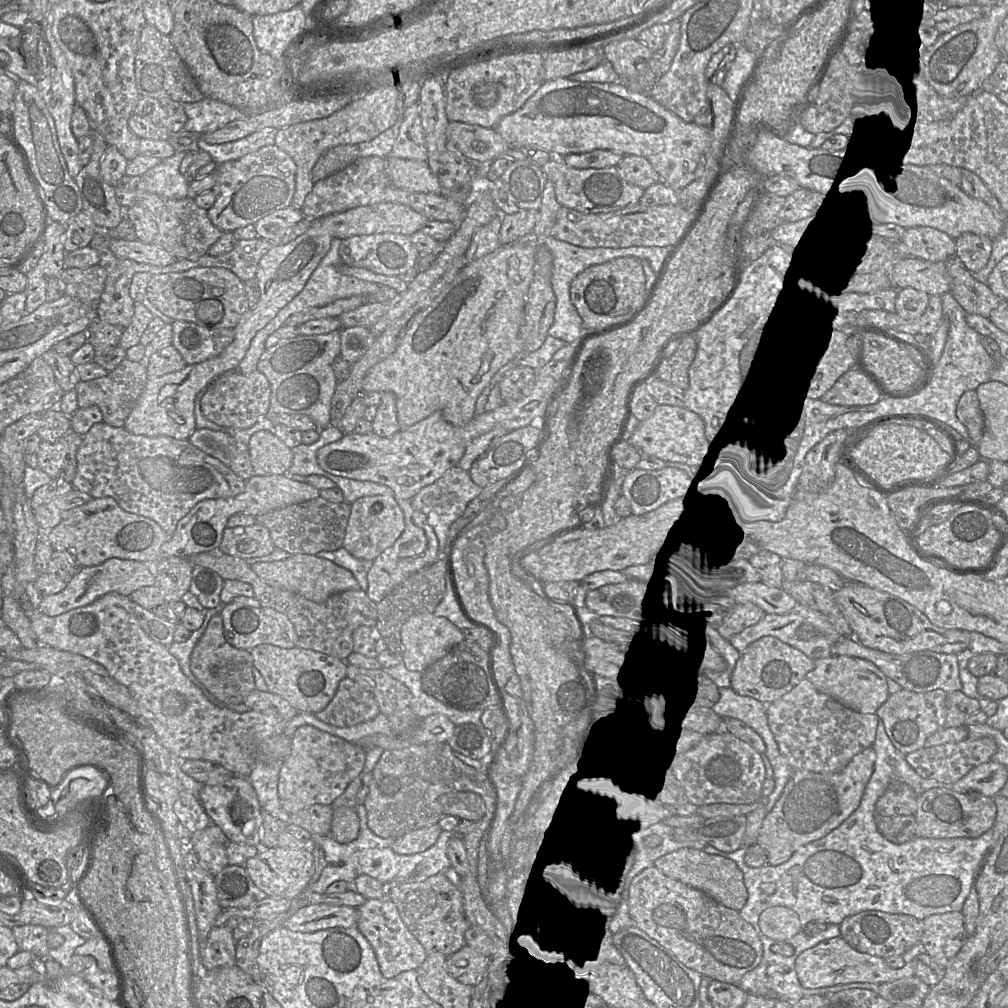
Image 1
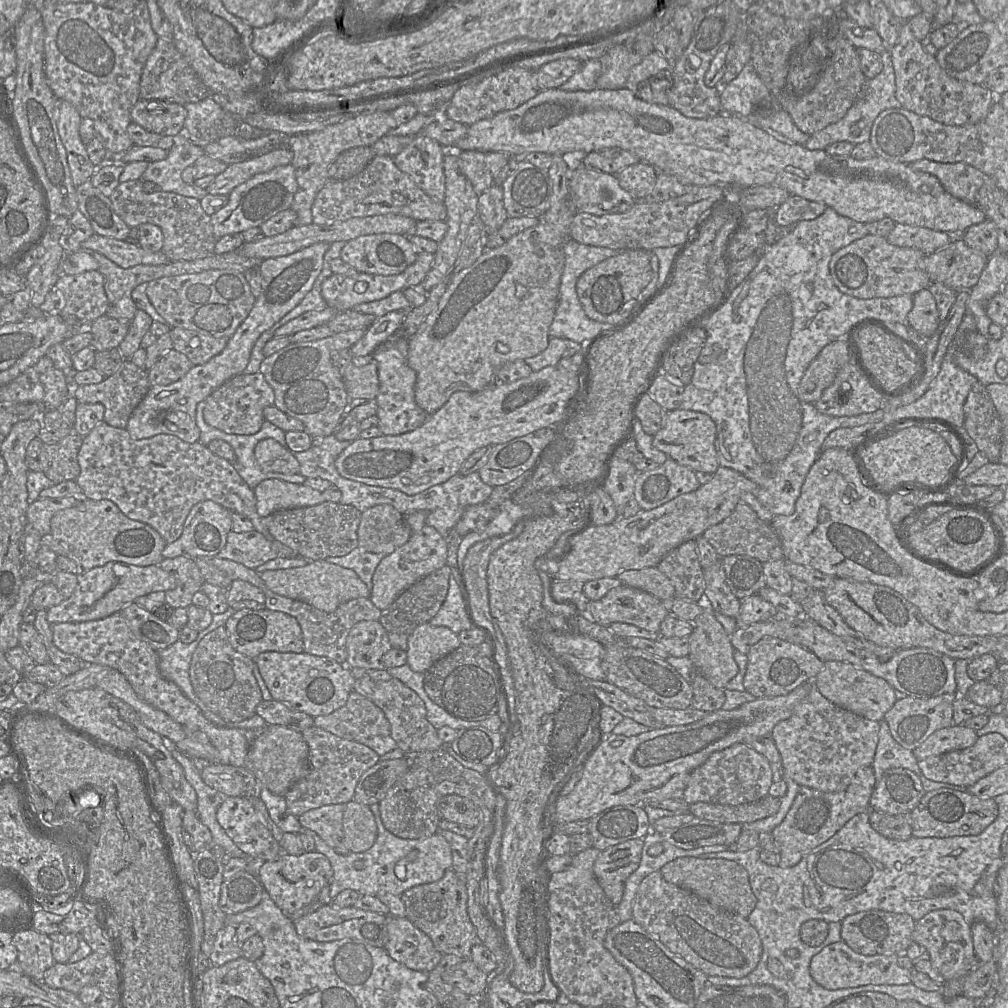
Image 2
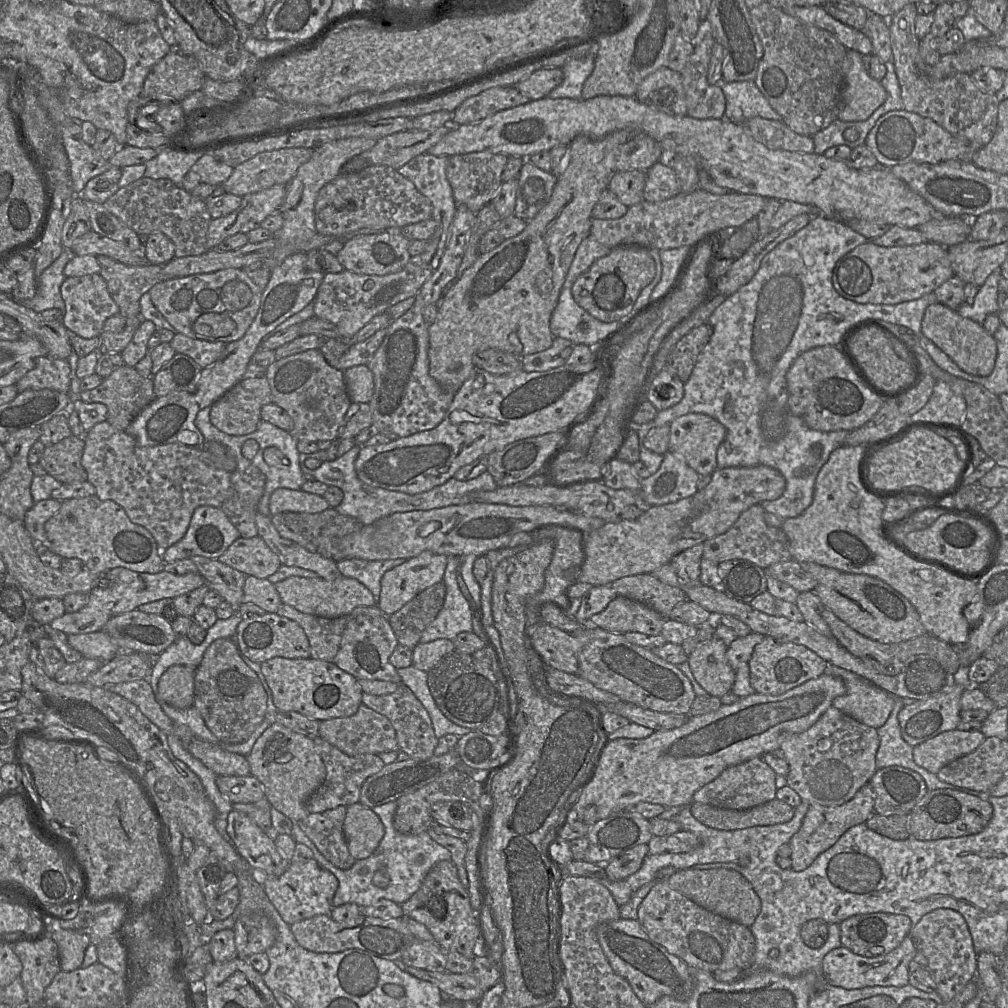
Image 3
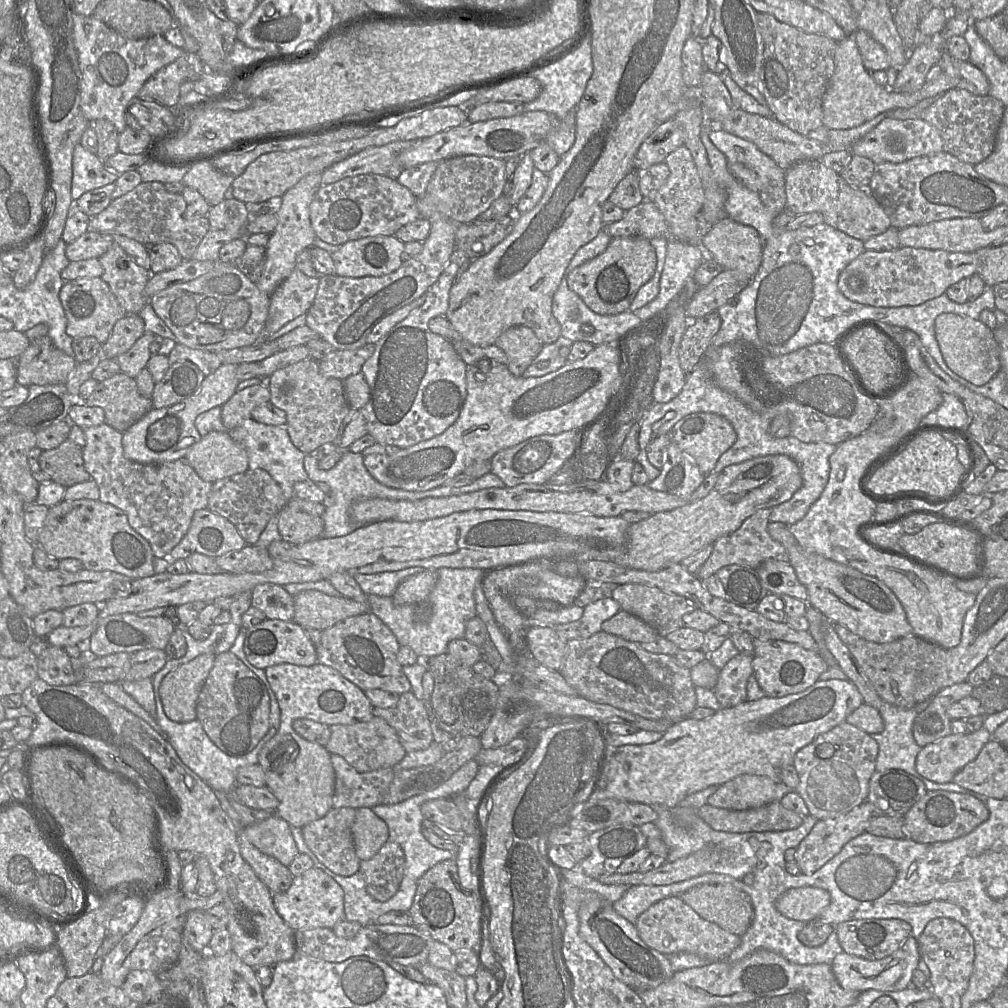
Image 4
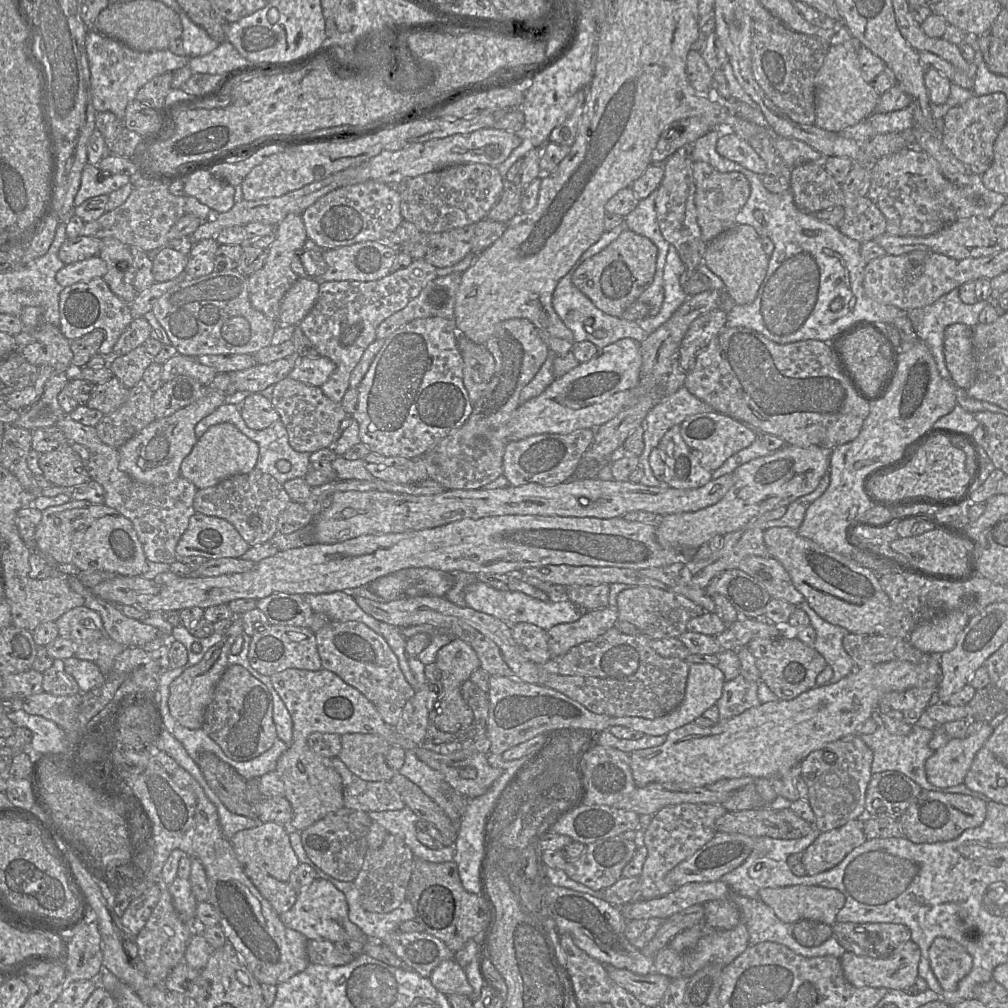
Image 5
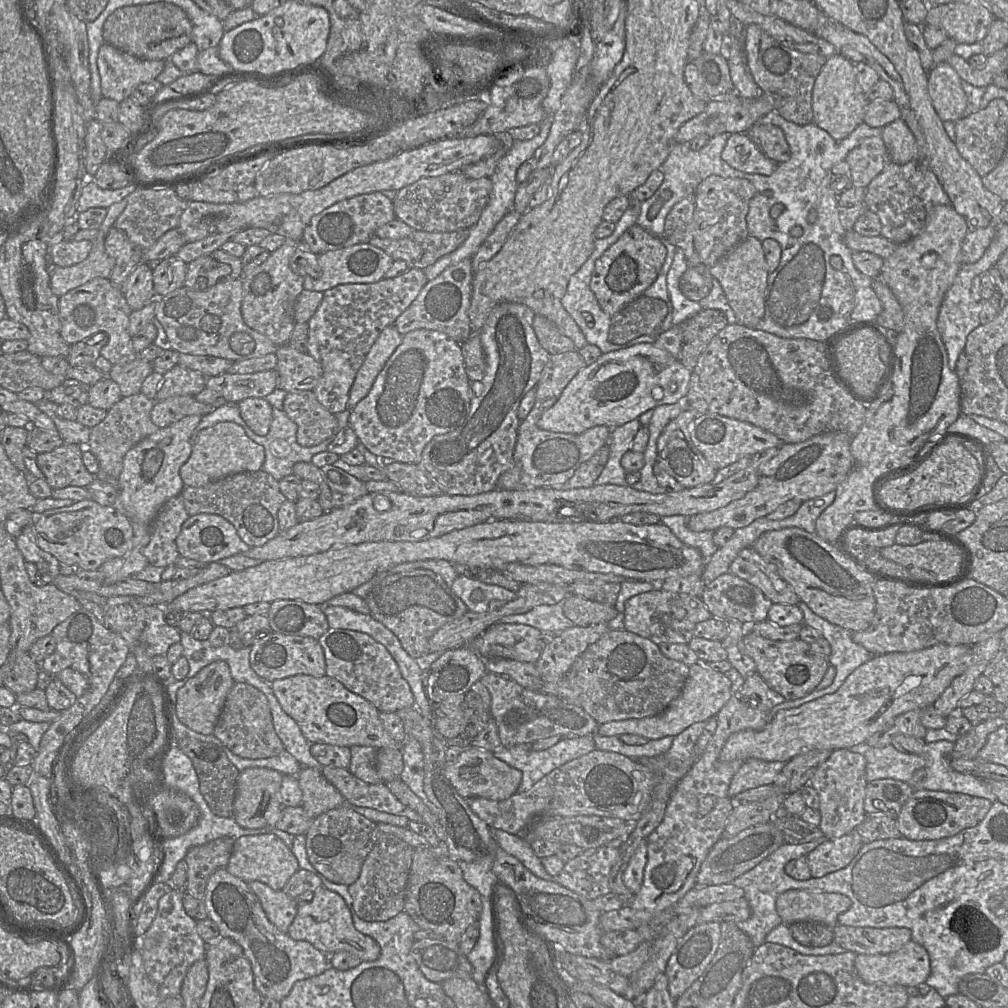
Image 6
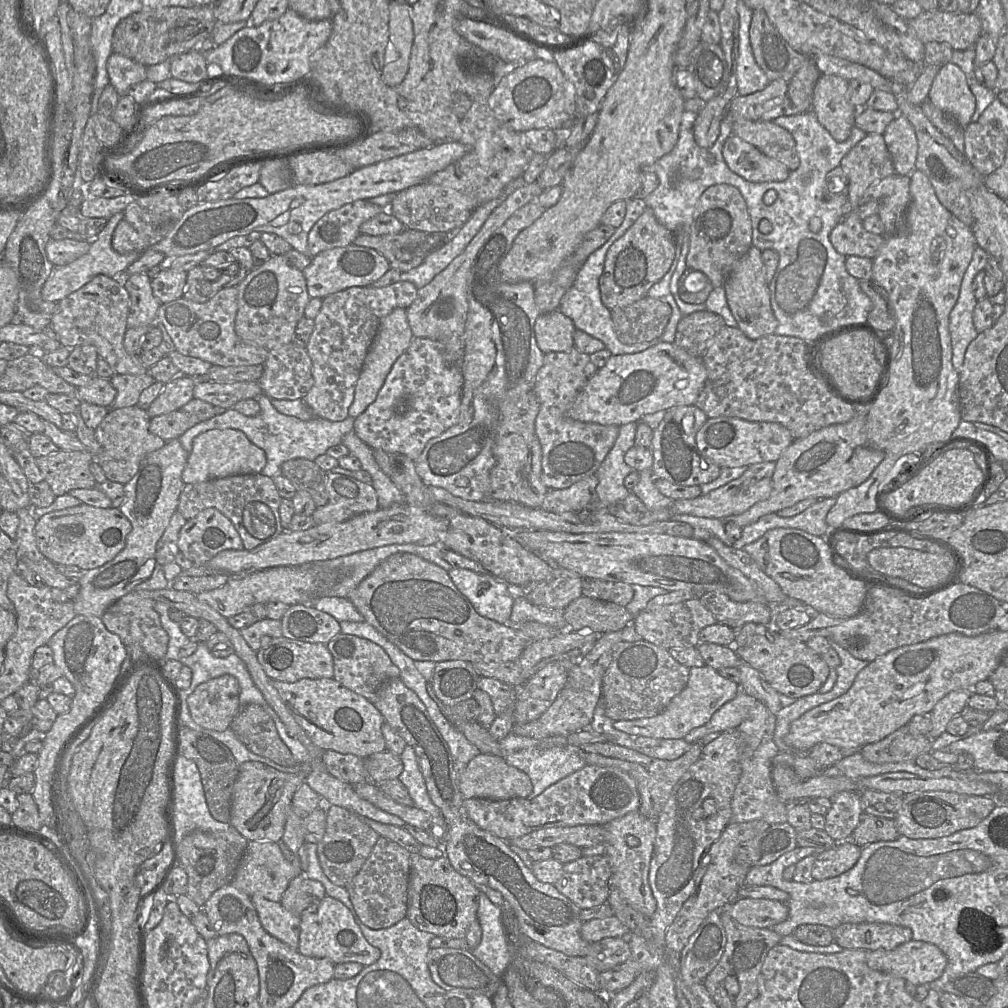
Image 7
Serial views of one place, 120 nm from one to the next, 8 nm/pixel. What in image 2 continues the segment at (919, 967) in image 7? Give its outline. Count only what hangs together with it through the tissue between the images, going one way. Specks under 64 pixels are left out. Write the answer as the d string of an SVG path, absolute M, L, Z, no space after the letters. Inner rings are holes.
M843 940L824 946L812 957L810 974L819 985L830 990L864 985L903 985L912 982L911 970L899 966L897 954L858 954Z

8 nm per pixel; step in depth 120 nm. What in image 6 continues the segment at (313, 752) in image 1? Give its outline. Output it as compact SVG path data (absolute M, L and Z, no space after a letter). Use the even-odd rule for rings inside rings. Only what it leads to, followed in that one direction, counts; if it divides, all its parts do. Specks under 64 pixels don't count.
M323 766L322 774L346 800L346 804L351 806L368 807L394 815L404 816L410 821L423 822L423 818L410 807L402 804L388 789L386 783L369 784L352 774L347 768L336 766Z

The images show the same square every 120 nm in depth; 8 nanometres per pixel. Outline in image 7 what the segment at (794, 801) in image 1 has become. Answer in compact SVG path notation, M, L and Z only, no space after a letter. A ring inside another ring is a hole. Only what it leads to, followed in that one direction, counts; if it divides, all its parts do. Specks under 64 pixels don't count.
M848 839L818 852L811 872L813 880L825 880L847 872L857 863L861 849L862 847Z

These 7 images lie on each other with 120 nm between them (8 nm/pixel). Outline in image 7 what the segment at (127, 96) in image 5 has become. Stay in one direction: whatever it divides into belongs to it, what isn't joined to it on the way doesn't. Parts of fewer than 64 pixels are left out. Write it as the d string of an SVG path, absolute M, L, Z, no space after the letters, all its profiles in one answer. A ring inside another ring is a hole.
M112 53L107 60L110 84L120 96L127 95L128 89L146 80L146 67L123 55Z

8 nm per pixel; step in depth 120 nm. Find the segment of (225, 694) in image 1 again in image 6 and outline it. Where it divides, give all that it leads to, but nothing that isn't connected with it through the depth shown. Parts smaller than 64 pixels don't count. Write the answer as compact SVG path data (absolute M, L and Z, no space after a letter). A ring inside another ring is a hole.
M235 682L229 691L213 734L234 754L247 759L262 759L279 755L285 750L275 732L267 697L254 686Z

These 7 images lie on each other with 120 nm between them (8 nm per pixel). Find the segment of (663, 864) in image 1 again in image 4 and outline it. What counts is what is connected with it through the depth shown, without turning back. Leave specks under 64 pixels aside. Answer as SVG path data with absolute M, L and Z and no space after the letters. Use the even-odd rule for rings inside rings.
M702 884L679 896L702 918L739 936L754 917L750 896L731 884Z

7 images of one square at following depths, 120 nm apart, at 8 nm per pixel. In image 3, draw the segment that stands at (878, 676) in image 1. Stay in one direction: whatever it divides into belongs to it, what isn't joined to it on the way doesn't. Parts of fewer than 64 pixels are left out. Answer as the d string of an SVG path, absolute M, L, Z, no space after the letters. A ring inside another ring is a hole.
M842 680L846 693L833 699L832 705L855 720L878 729L885 724L896 697L867 680Z

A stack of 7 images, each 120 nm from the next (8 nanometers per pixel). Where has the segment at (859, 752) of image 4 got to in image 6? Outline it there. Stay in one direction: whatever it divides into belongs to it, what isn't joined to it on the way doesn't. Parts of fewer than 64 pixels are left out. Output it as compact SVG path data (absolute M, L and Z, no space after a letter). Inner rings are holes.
M847 748L832 750L831 755L821 763L809 780L819 796L819 829L823 837L834 839L848 834L861 824L865 817L866 759L863 755Z

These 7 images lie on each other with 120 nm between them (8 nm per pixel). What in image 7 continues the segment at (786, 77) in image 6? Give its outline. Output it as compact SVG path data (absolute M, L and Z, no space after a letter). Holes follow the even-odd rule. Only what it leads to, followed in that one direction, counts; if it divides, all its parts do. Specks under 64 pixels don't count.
M762 9L753 10L749 38L755 61L770 82L781 77L791 77L796 74L801 81L817 83L819 77L822 75L812 61L795 51L785 41Z

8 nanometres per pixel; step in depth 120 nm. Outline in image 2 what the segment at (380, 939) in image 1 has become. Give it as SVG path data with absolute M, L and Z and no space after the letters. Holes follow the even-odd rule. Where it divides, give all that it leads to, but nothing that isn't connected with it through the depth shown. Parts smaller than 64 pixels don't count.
M388 915L386 928L388 940L384 949L392 959L423 972L430 972L438 965L443 954L407 917Z

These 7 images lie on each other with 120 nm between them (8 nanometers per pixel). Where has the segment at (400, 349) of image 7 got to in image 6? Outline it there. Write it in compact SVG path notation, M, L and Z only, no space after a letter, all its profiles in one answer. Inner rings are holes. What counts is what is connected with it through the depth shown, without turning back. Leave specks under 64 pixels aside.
M386 326L378 335L359 367L349 391L347 409L351 410L369 392L376 376L402 340L395 326Z

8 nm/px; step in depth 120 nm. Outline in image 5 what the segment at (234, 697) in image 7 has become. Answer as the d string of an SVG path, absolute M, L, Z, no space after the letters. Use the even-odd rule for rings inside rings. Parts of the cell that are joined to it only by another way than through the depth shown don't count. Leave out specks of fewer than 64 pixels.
M236 615L221 641L212 646L198 664L186 668L171 683L168 699L169 710L172 717L182 726L188 729L202 728L205 711L213 699L216 685L229 666L228 656L231 654L231 646L237 637L242 634L244 634L242 619L240 615Z

